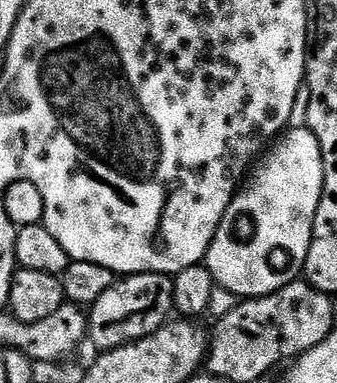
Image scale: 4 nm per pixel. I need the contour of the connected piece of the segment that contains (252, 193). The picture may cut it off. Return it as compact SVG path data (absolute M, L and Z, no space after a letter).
M307 128L287 129L253 163L249 176L227 204L206 250L206 271L221 289L223 286L228 293L239 294L239 299L275 294L287 285L286 273L290 270L290 261L306 257L308 235L321 199L320 144Z

